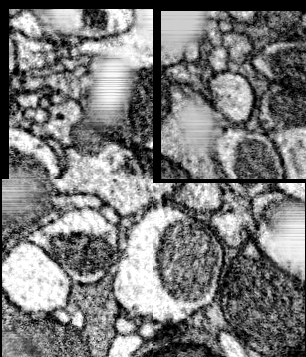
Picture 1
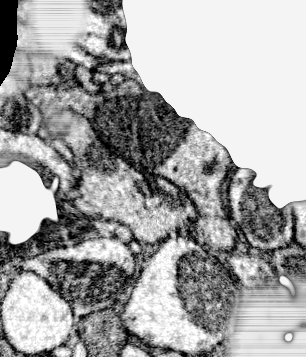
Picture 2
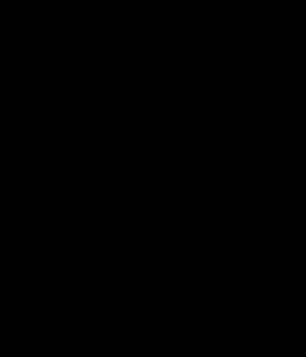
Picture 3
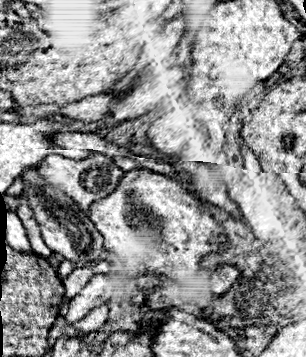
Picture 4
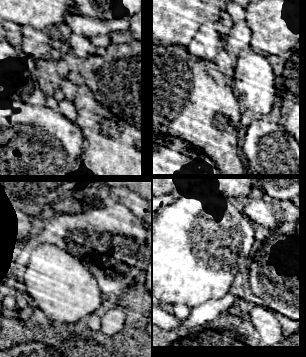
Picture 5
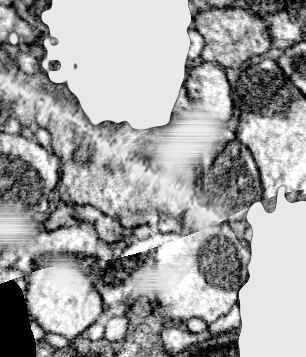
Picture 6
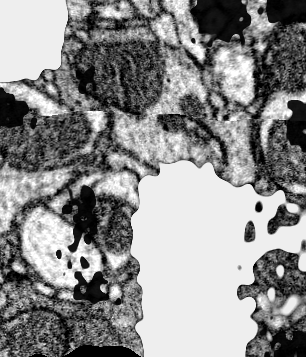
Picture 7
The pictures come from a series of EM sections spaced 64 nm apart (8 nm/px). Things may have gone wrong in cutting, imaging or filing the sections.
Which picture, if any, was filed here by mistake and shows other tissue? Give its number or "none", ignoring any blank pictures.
4

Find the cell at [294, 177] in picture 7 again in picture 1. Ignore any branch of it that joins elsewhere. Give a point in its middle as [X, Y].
[250, 162]

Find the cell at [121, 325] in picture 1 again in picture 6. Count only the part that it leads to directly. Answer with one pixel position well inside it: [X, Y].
[176, 340]

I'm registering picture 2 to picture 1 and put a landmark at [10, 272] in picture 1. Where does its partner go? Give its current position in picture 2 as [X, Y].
[10, 309]

